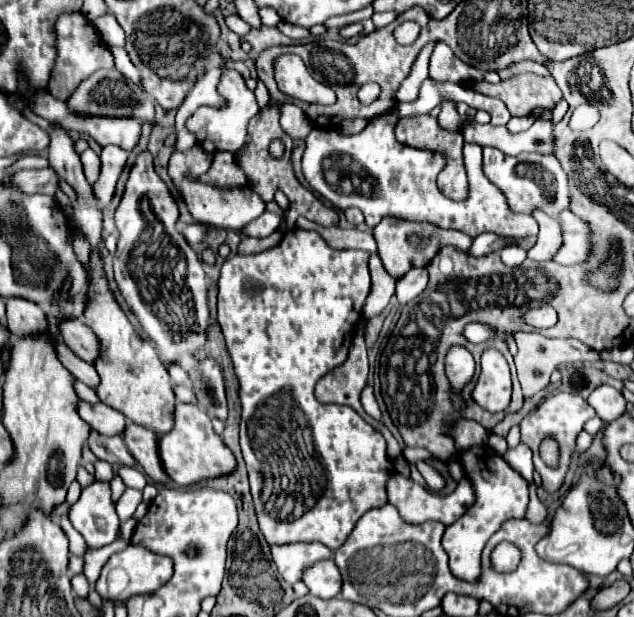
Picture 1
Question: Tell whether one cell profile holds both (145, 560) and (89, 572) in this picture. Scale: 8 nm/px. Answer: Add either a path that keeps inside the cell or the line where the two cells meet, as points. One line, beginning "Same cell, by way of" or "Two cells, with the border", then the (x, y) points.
Two cells, with the border (95, 590), (95, 585), (100, 577), (102, 568), (110, 559), (110, 556), (126, 549), (131, 543)

